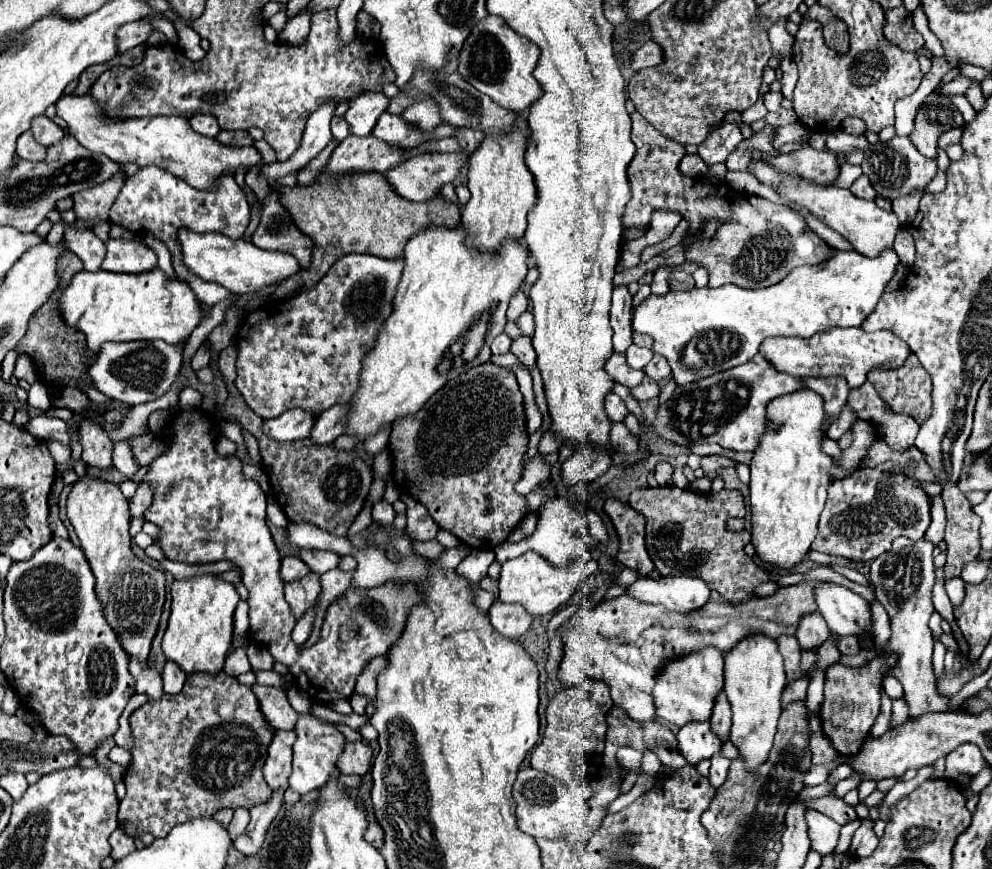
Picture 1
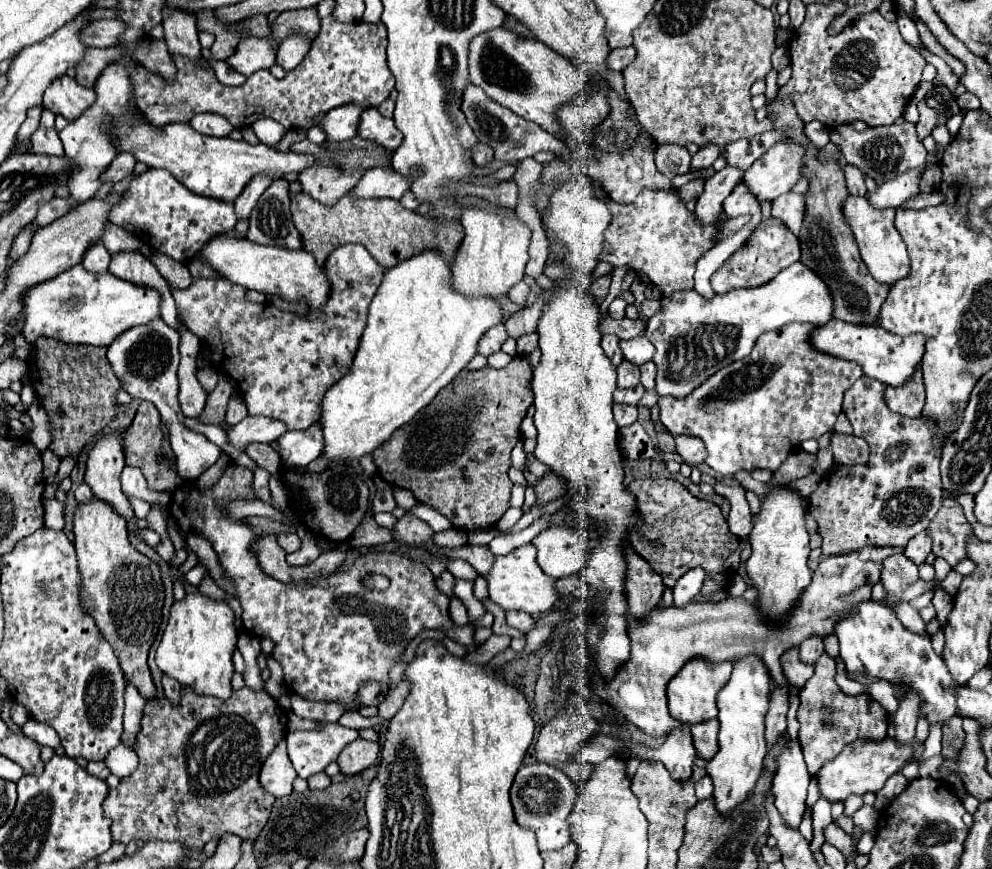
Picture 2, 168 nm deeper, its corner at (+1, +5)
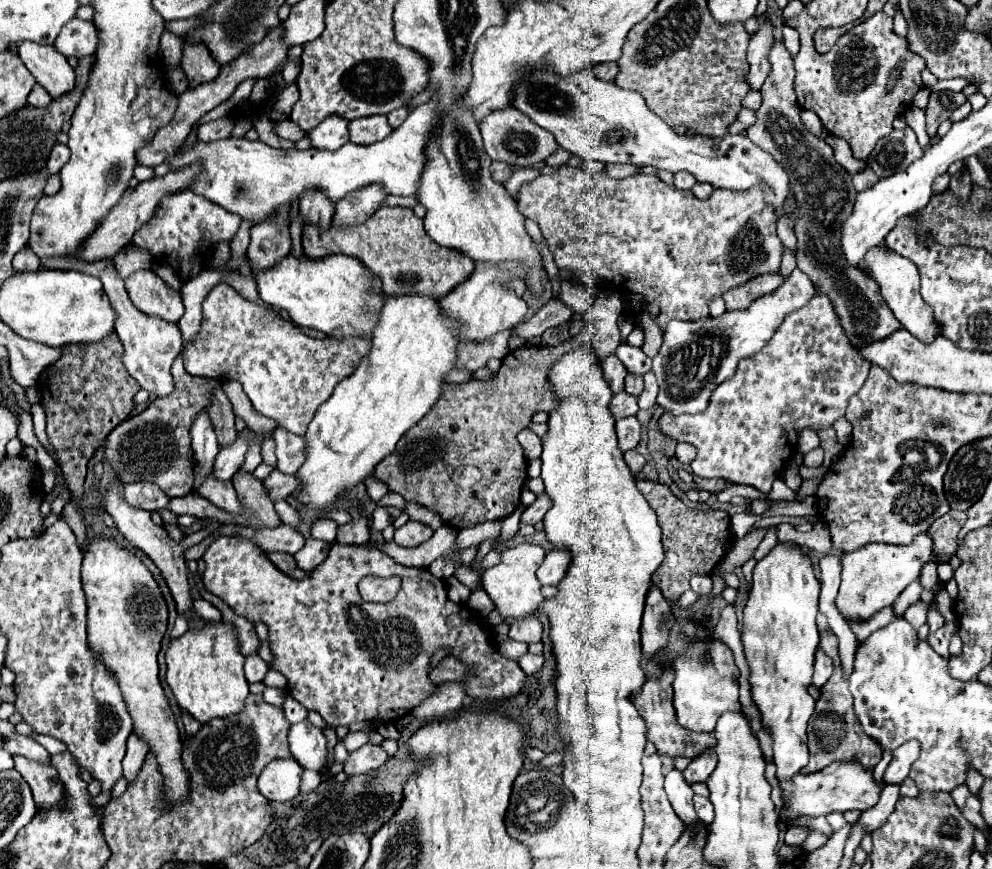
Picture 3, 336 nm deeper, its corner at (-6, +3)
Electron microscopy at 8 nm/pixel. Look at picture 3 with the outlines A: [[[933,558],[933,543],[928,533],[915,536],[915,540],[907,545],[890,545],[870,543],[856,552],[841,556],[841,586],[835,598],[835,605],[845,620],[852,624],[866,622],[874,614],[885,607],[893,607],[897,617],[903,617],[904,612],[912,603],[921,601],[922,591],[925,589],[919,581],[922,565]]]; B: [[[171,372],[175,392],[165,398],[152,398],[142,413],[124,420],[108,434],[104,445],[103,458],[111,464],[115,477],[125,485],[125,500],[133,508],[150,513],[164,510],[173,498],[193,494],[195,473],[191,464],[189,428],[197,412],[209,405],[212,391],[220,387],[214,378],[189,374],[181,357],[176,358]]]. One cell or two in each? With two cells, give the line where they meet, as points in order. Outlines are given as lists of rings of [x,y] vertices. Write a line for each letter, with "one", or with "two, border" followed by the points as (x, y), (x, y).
A: two, border (918, 580), (914, 580), (899, 595), (893, 602), (893, 606)
B: two, border (124, 484), (134, 481), (151, 481), (170, 499)

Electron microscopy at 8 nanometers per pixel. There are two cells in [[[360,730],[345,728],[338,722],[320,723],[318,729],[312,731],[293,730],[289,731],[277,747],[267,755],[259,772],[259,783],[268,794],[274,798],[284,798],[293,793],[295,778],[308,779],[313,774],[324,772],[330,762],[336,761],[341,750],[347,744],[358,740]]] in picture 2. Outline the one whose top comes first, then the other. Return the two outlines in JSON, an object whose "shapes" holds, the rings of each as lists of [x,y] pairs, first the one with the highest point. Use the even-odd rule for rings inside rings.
{"shapes":[[[[338,722],[335,723],[320,723],[318,729],[312,731],[293,730],[289,731],[284,738],[288,752],[289,760],[291,760],[293,768],[295,768],[298,777],[308,779],[313,774],[324,772],[330,762],[336,761],[341,750],[347,744],[358,740],[360,730],[351,730],[345,728]]],[[[282,741],[263,761],[259,783],[268,794],[279,799],[294,792],[295,778],[298,778],[297,772],[289,760],[286,743]]]]}

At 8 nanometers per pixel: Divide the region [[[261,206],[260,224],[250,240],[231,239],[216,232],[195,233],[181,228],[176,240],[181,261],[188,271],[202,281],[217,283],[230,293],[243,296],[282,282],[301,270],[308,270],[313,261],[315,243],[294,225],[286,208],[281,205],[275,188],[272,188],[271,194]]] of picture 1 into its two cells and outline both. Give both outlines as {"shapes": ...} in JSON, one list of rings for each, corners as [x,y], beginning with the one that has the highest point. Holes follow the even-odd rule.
{"shapes":[[[[275,188],[261,206],[260,224],[250,239],[252,243],[260,249],[290,253],[298,260],[301,270],[308,270],[315,243],[294,225]]],[[[181,228],[176,240],[179,243],[181,261],[192,275],[200,277],[202,281],[217,283],[238,296],[282,282],[301,271],[294,255],[260,249],[251,240],[245,238],[231,239],[222,233],[195,233],[190,229]]]]}

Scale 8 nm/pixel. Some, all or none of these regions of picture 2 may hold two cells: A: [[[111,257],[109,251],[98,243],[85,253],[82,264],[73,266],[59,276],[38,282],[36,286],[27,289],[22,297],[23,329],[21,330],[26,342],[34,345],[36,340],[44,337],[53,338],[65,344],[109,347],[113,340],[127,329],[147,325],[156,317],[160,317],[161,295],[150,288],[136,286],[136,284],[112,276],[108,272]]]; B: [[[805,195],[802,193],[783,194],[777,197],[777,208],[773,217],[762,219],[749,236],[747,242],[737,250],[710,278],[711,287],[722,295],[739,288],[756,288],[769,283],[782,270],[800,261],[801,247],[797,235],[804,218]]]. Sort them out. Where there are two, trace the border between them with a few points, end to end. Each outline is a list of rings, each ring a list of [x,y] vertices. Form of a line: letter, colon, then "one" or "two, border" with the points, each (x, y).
A: two, border (81, 265), (93, 273), (107, 272)
B: two, border (773, 217), (777, 217), (796, 235)

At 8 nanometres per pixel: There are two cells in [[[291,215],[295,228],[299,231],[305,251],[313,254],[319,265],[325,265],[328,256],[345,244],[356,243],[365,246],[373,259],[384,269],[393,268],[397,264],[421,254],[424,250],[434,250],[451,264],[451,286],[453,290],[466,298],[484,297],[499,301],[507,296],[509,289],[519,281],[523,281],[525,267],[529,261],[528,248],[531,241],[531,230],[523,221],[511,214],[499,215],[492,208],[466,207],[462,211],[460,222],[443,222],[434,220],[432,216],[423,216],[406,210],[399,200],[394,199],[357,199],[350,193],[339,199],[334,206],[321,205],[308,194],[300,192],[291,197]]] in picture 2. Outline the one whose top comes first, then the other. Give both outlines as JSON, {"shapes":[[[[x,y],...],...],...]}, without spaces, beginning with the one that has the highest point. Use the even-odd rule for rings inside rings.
{"shapes":[[[[302,191],[291,197],[290,210],[293,224],[299,231],[303,242],[302,249],[313,254],[319,265],[325,265],[333,250],[349,243],[365,246],[373,259],[384,269],[393,268],[393,266],[397,266],[397,264],[412,258],[412,256],[421,254],[424,250],[434,250],[441,253],[445,261],[451,264],[464,237],[463,225],[460,222],[434,220],[432,216],[427,217],[417,214],[415,211],[406,210],[399,200],[394,199],[362,200],[350,196],[350,193],[348,193],[339,199],[337,203],[334,203],[334,206],[329,207],[321,205],[320,202],[310,198],[308,194],[304,194]]],[[[482,207],[463,209],[460,223],[464,237],[451,263],[451,286],[466,298],[484,297],[499,301],[507,296],[513,285],[523,281],[529,261],[531,230],[514,214],[503,216],[492,208]]]]}

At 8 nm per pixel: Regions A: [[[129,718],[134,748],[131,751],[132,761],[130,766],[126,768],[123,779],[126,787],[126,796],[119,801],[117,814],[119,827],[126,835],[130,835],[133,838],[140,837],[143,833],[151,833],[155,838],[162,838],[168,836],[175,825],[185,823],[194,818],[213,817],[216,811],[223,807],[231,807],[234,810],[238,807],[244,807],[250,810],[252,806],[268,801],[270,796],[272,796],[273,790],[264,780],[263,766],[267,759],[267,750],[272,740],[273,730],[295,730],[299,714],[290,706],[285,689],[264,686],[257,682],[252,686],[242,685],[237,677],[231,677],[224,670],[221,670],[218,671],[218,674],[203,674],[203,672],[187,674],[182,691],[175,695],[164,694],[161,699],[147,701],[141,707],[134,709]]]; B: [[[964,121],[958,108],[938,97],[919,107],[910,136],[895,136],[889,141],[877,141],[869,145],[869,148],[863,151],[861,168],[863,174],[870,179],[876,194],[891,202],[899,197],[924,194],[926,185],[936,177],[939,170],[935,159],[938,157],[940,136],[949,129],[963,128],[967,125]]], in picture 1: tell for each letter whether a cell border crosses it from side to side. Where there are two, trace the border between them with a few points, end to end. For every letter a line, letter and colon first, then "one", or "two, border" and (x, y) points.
A: two, border (251, 686), (259, 706), (259, 711), (272, 730)
B: two, border (909, 136), (910, 142), (921, 154), (934, 160)

